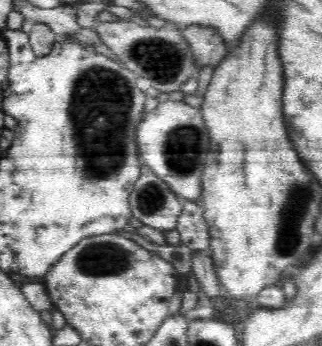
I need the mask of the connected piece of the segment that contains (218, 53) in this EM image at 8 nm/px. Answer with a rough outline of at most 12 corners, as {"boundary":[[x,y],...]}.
{"boundary":[[212,24],[184,26],[198,66],[214,67],[226,52],[220,28]]}

